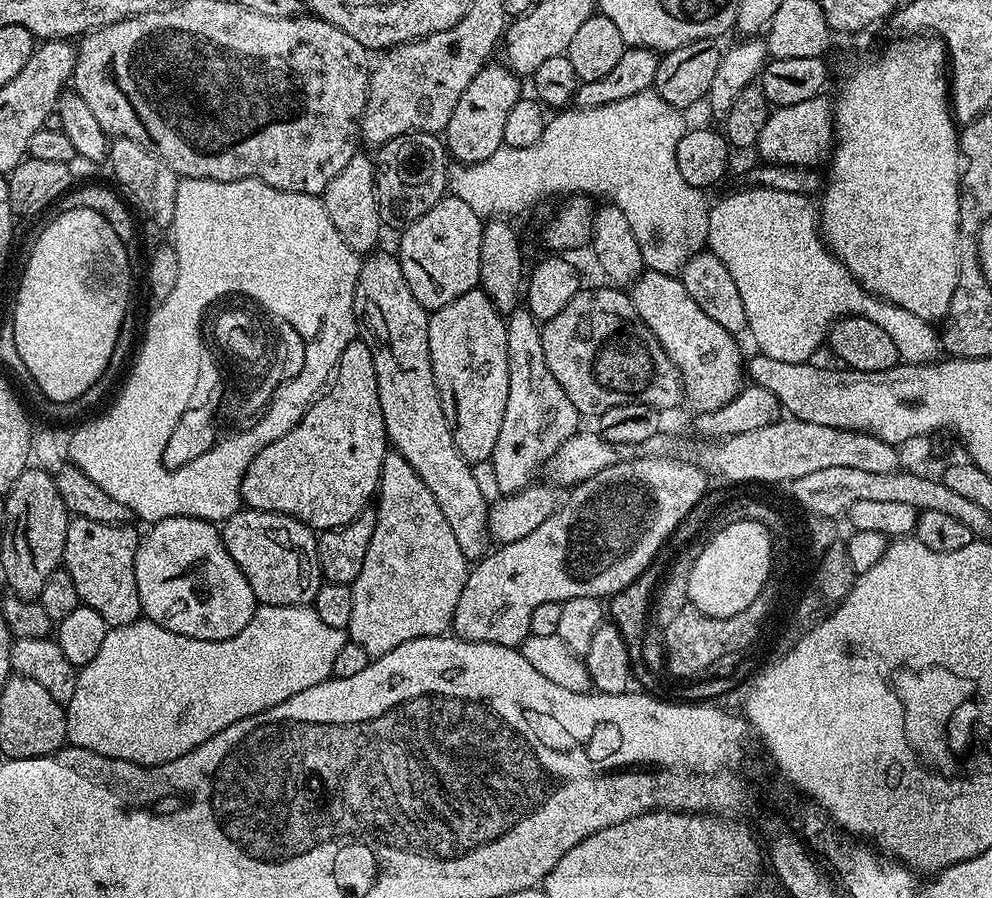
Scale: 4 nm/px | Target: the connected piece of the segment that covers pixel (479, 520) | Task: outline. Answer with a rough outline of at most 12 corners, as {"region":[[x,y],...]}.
{"region":[[393,253],[361,263],[359,339],[388,443],[464,559],[490,551],[490,500],[454,446],[429,313]]}

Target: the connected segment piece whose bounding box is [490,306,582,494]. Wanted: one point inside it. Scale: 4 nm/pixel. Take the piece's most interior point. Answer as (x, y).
(538, 417)

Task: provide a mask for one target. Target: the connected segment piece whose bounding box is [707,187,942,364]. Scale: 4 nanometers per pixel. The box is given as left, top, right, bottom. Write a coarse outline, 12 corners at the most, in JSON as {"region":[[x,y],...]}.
{"region":[[745,188],[708,210],[759,355],[807,364],[865,316],[905,364],[929,321],[873,296],[828,249],[817,205]]}

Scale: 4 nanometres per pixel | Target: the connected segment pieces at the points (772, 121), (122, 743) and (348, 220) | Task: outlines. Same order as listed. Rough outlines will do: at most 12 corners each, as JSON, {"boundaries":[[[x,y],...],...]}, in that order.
{"boundaries":[[[834,104],[773,107],[755,151],[816,168],[832,155]],[[109,628],[67,743],[153,768],[329,679],[343,628]],[[358,154],[322,199],[350,250],[380,240],[376,165]]]}

